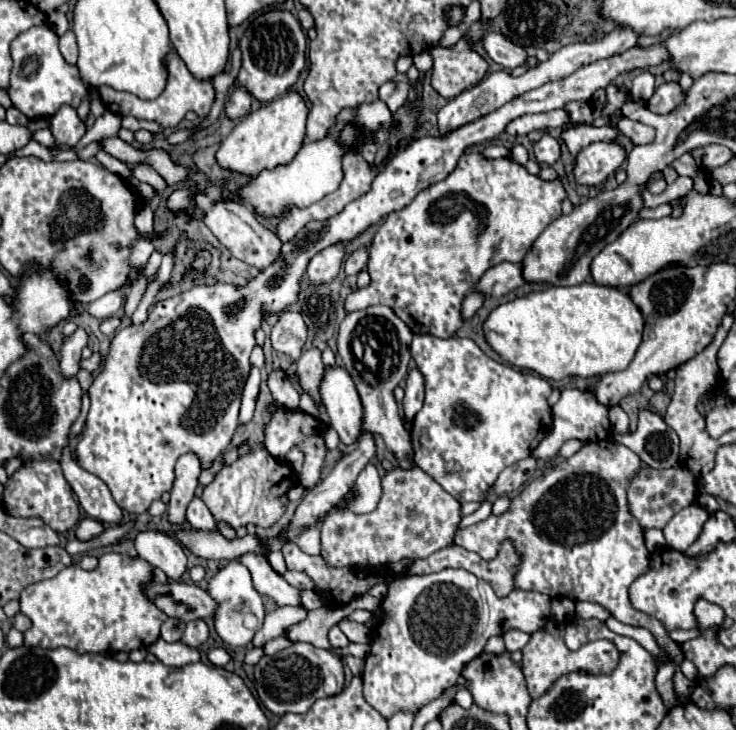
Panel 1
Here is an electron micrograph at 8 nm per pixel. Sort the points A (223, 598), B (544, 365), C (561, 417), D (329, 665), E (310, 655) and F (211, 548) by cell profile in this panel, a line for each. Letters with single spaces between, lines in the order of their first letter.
A
B
C
D E
F

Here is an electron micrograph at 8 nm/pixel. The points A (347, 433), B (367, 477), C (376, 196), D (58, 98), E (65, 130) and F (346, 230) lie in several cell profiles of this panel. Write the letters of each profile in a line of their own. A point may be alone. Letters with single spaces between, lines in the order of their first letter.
A
B
C F
D
E

